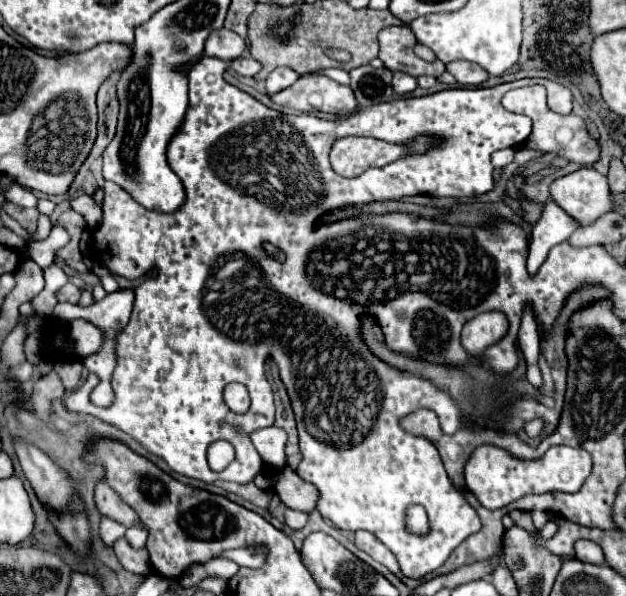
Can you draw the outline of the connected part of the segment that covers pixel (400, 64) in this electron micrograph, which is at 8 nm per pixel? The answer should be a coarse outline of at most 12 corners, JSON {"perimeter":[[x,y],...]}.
{"perimeter":[[408,25],[382,29],[378,57],[390,71],[438,77],[444,63],[414,55]]}

